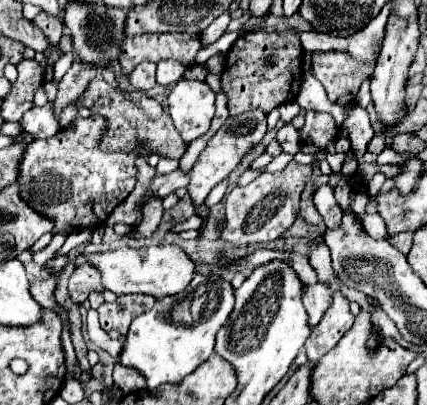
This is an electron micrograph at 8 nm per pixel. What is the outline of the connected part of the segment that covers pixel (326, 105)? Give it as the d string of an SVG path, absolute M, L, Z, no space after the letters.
M307 72L303 76L303 84L301 84L301 90L299 90L295 102L299 106L303 106L305 110L315 110L315 112L331 114L338 128L345 121L346 116L343 108L336 103L329 102L325 88L311 76L311 72Z

